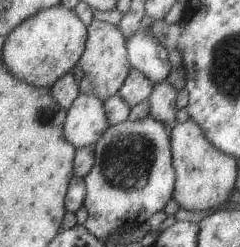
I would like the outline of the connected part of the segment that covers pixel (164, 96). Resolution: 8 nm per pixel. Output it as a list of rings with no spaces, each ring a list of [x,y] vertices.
[[[166,79],[164,82],[153,86],[153,91],[149,98],[149,115],[154,120],[158,120],[158,122],[164,122],[169,131],[176,126],[176,97],[176,88],[170,86],[170,82]]]

